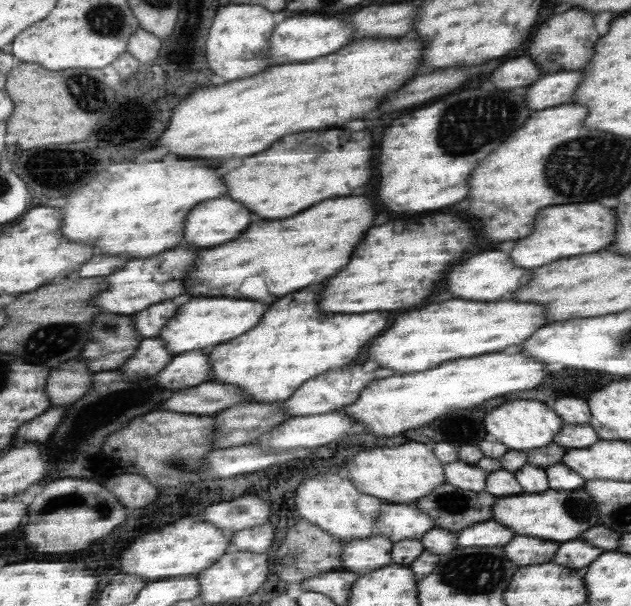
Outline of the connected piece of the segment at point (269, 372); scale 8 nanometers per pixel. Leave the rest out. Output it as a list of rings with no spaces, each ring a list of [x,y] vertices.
[[[306,288],[306,292],[294,292],[290,296],[284,296],[282,300],[274,302],[266,316],[262,316],[262,324],[258,328],[246,332],[246,336],[238,336],[238,340],[230,340],[218,348],[214,348],[208,354],[210,362],[210,378],[212,382],[232,384],[242,390],[244,396],[250,396],[252,402],[278,402],[288,400],[292,392],[304,384],[306,380],[314,378],[316,374],[322,374],[326,370],[342,368],[358,358],[358,354],[364,350],[364,346],[380,336],[386,326],[388,318],[384,318],[380,312],[372,314],[320,314],[316,310],[318,304],[318,290]]]

